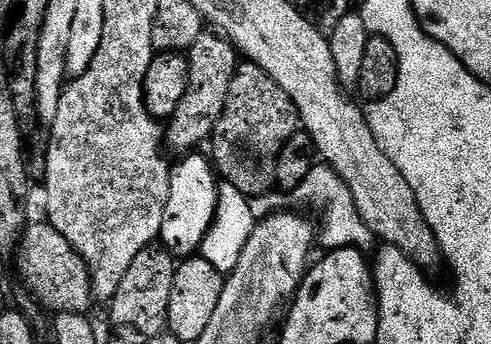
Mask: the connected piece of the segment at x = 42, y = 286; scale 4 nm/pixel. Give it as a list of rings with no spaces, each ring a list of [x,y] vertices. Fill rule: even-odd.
[[[42,222],[30,223],[26,227],[19,245],[21,252],[21,276],[25,279],[28,295],[32,296],[42,309],[53,314],[62,312],[88,313],[89,307],[95,304],[93,295],[93,279],[89,276],[89,268],[83,262],[83,258],[55,230],[52,224]],[[50,308],[50,309],[49,309]]]

